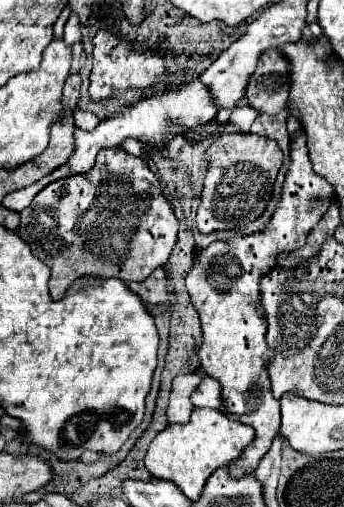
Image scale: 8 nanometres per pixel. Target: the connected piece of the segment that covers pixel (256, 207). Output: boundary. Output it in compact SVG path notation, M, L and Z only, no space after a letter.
M224 134L210 144L206 156L210 164L200 192L200 206L196 214L198 230L202 234L236 230L258 220L272 198L274 182L282 166L282 150L278 144L258 134Z

